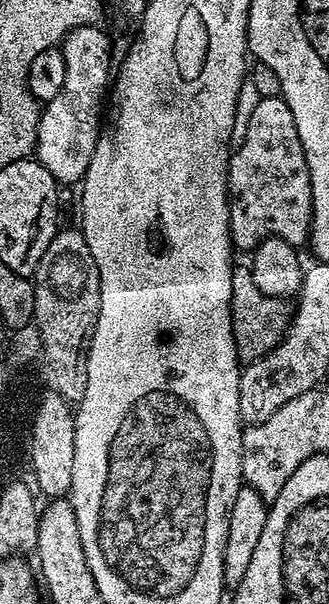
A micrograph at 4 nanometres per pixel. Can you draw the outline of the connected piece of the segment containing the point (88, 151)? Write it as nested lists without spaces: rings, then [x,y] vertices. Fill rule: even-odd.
[[[100,25],[77,26],[65,35],[60,43],[61,59],[65,65],[63,84],[59,88],[59,96],[55,100],[44,103],[41,119],[37,125],[37,144],[35,157],[38,162],[51,172],[51,176],[62,187],[80,183],[87,172],[87,164],[91,164],[91,156],[95,156],[95,144],[99,140],[103,129],[103,106],[101,101],[107,98],[107,91],[111,86],[111,70],[109,65],[113,62],[113,50],[109,47],[109,38],[101,31]]]

